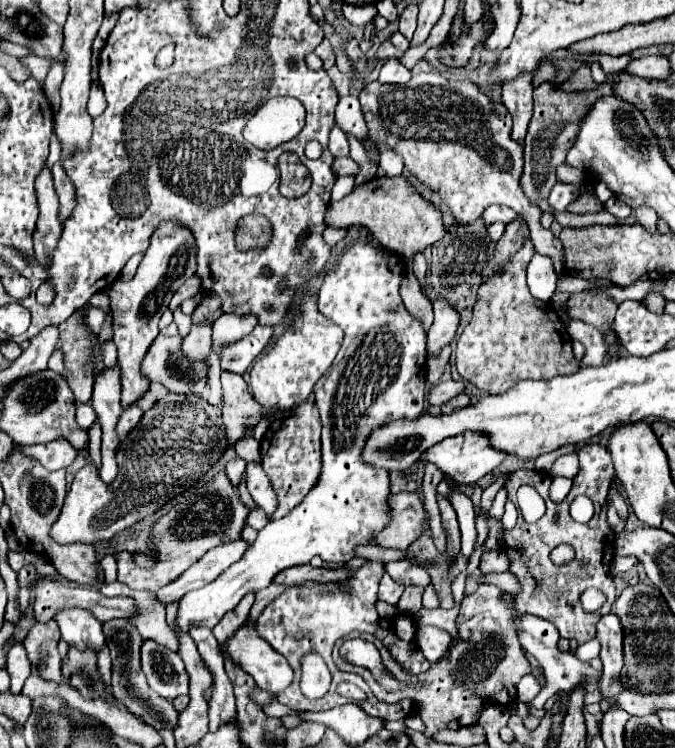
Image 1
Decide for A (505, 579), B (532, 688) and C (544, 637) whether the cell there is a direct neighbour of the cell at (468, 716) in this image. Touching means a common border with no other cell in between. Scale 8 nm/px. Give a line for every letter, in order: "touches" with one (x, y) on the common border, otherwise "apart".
A: touches (492, 586)
B: touches (518, 682)
C: touches (516, 632)

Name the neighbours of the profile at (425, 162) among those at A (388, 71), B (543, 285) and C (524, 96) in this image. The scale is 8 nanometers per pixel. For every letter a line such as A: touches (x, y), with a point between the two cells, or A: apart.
A: touches (395, 83)
B: touches (551, 258)
C: touches (512, 125)

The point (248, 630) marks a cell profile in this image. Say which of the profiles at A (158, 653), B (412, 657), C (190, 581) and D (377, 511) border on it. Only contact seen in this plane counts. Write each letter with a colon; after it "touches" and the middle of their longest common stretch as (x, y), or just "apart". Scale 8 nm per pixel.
A: apart
B: touches (270, 644)
C: apart
D: touches (265, 587)

